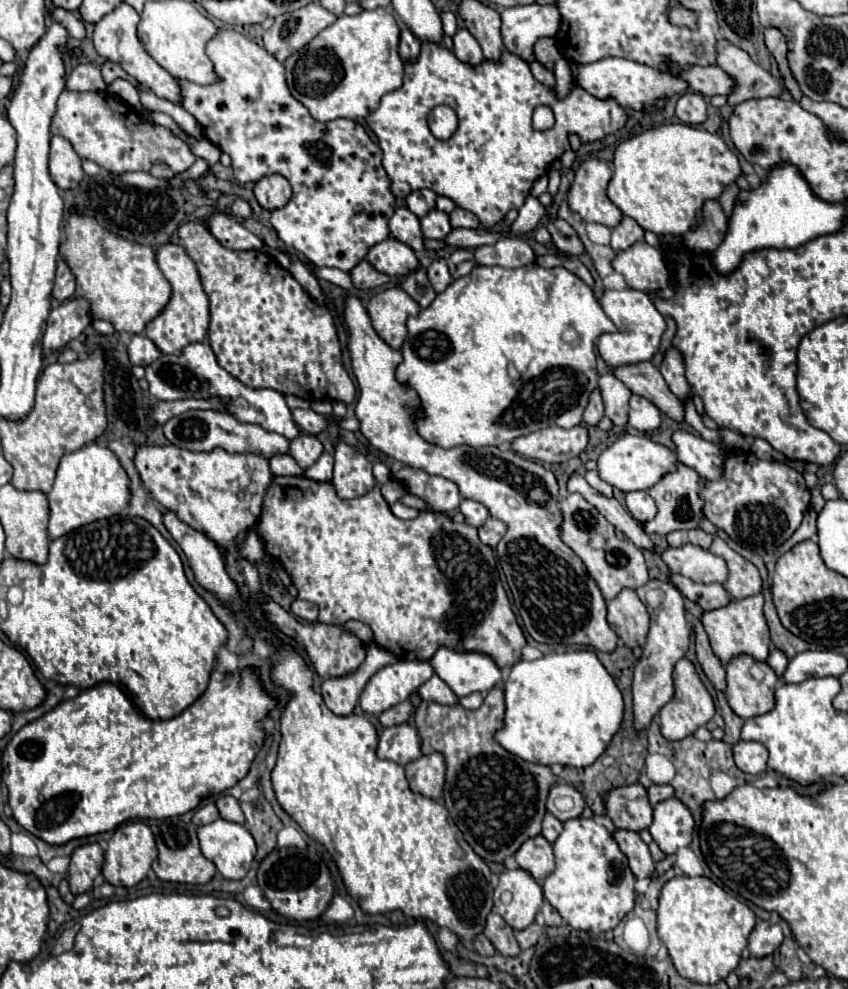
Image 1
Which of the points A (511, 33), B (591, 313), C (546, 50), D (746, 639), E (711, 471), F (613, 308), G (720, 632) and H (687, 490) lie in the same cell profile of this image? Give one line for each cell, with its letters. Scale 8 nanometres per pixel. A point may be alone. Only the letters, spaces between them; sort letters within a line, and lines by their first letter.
A
B
C
D G
E
F
H

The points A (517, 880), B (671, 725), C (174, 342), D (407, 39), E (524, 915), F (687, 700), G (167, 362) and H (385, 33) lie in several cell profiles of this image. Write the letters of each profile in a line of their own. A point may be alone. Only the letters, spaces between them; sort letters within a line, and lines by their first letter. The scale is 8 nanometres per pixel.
A E
B F
C
D
G
H

